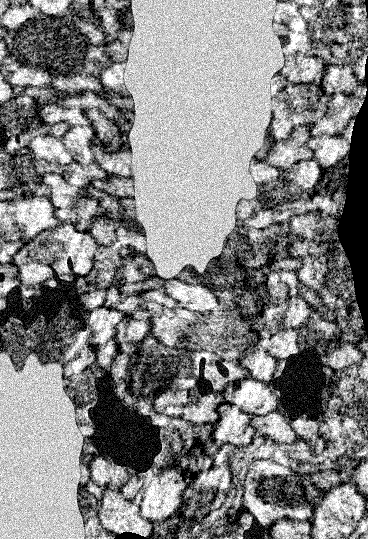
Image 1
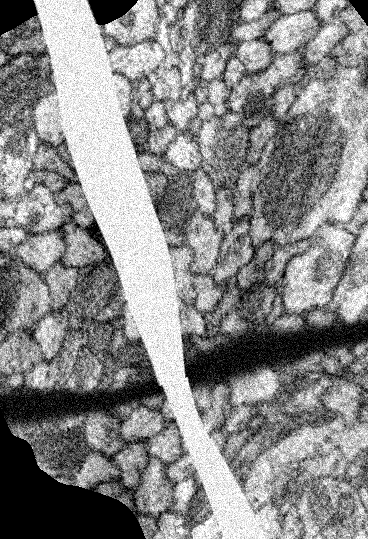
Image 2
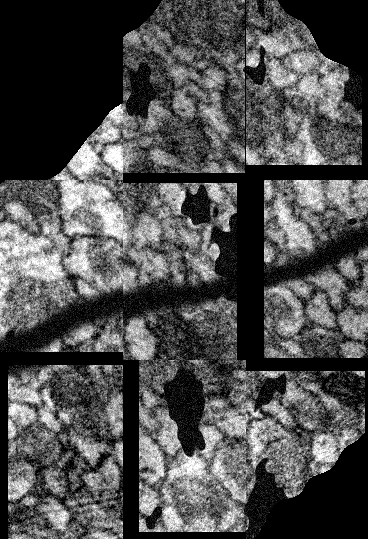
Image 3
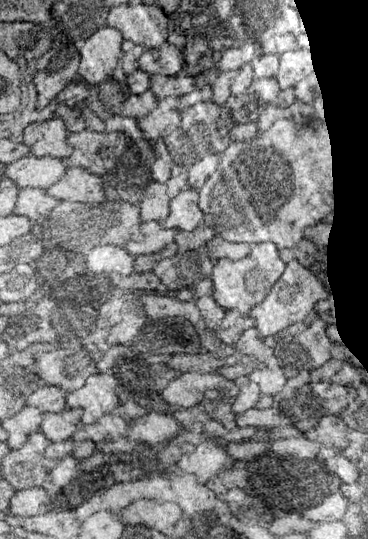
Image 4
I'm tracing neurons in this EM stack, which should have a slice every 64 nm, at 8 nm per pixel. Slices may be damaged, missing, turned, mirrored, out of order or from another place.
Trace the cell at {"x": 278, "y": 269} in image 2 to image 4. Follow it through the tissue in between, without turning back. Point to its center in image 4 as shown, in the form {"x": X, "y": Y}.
{"x": 218, "y": 247}

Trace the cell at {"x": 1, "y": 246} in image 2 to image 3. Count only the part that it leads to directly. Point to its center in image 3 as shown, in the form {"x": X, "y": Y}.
{"x": 147, "y": 501}

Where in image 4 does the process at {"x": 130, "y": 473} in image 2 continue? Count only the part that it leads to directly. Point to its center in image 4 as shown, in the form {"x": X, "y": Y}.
{"x": 18, "y": 427}

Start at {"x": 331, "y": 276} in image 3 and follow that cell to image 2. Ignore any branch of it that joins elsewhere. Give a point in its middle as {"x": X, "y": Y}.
{"x": 165, "y": 446}

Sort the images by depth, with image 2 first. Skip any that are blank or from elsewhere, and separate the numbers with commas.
2, 4, 1, 3

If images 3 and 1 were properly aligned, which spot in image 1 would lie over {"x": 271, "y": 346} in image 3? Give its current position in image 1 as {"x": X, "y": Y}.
{"x": 242, "y": 234}

